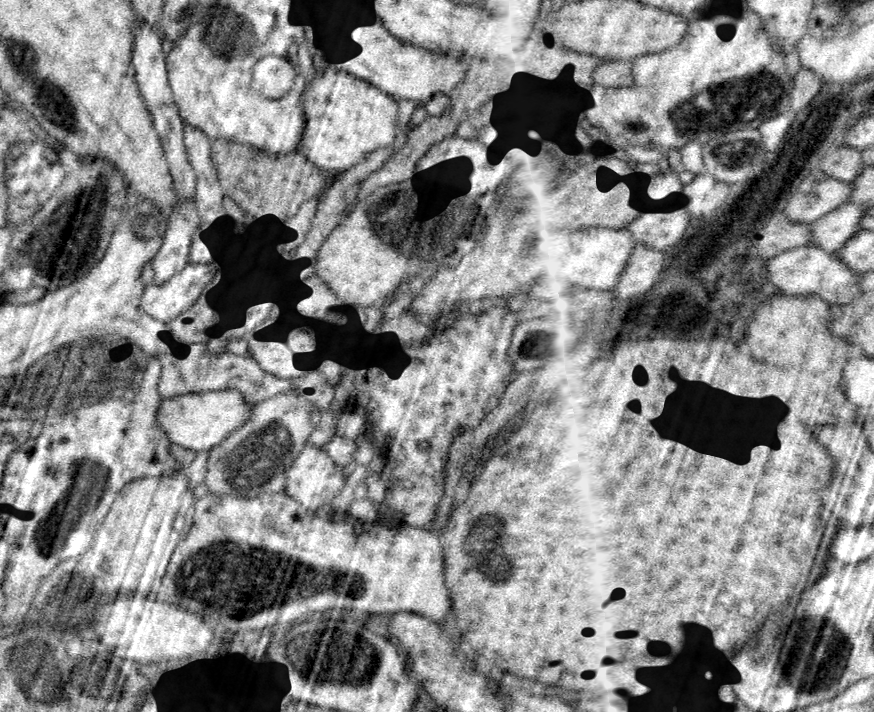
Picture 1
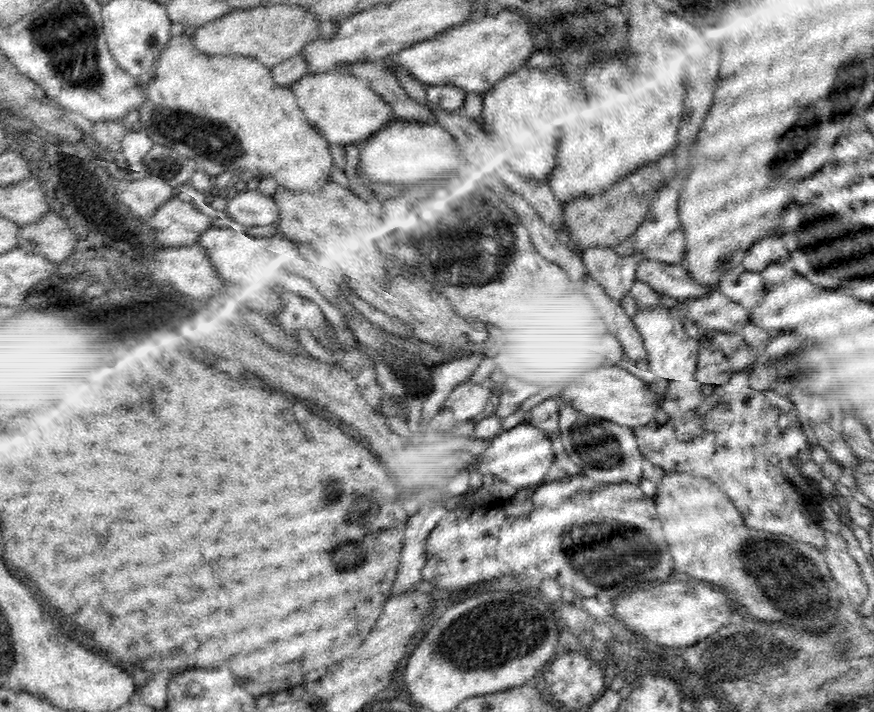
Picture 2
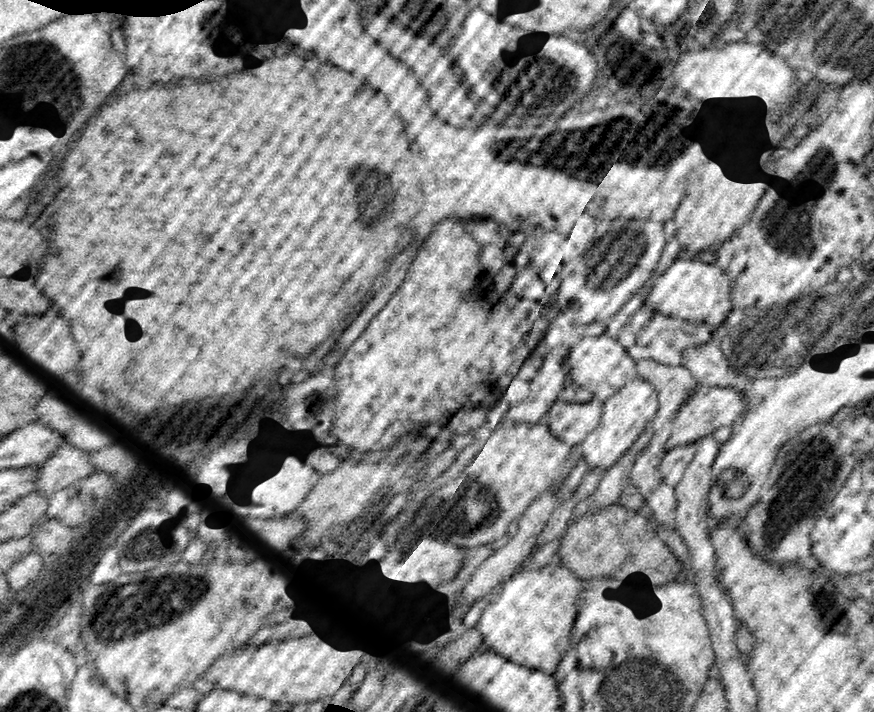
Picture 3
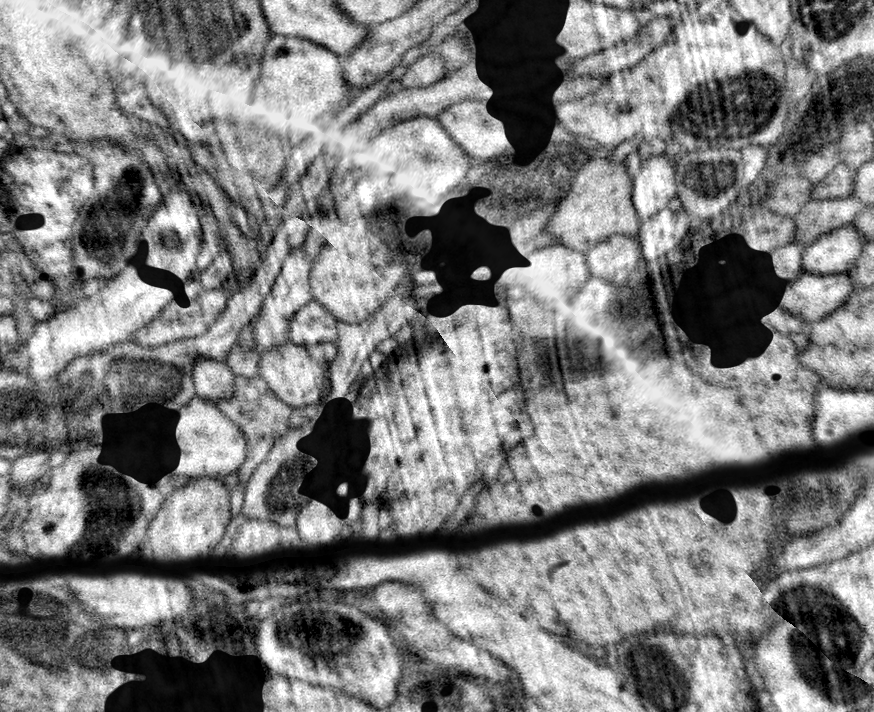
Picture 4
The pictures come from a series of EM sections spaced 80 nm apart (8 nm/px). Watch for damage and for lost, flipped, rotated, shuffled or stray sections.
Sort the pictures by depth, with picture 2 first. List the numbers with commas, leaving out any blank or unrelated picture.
2, 1, 3, 4

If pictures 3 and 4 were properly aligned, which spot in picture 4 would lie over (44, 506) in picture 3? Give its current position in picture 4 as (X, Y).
(807, 228)

